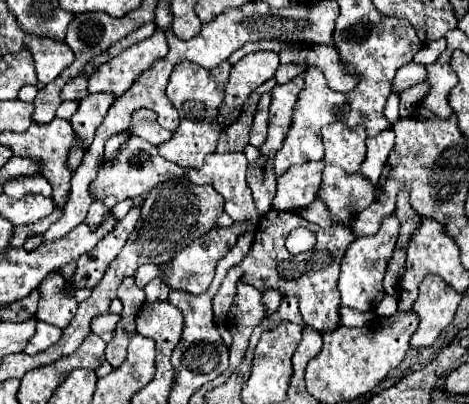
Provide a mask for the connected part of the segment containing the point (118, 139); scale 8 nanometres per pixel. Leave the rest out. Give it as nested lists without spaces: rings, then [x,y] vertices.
[[[118,133],[118,135],[112,135],[112,137],[106,141],[104,161],[108,161],[108,159],[114,159],[114,157],[118,155],[118,149],[120,149],[120,145],[124,143],[124,139],[128,139],[128,133]]]

